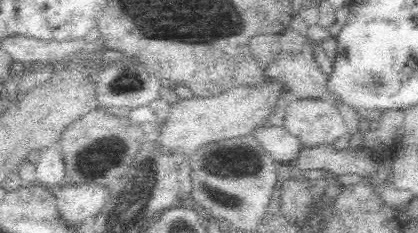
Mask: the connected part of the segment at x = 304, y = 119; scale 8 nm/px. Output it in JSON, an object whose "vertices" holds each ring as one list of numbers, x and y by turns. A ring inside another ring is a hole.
{"vertices":[[330,97,296,100,284,113,284,128,299,136,304,147,334,146,337,139,347,135,346,123]]}

